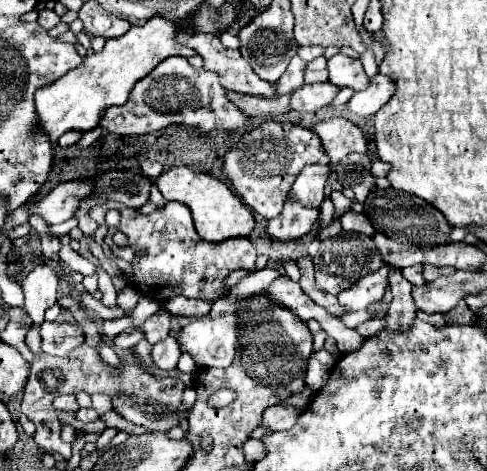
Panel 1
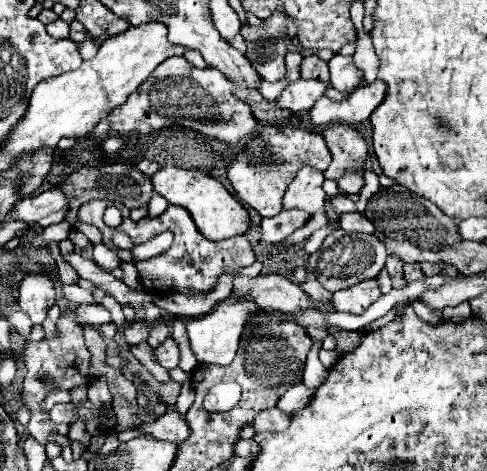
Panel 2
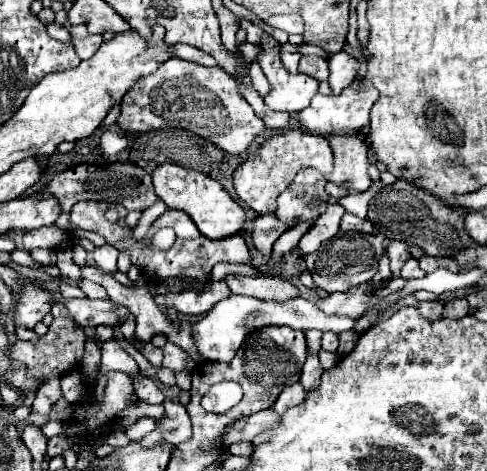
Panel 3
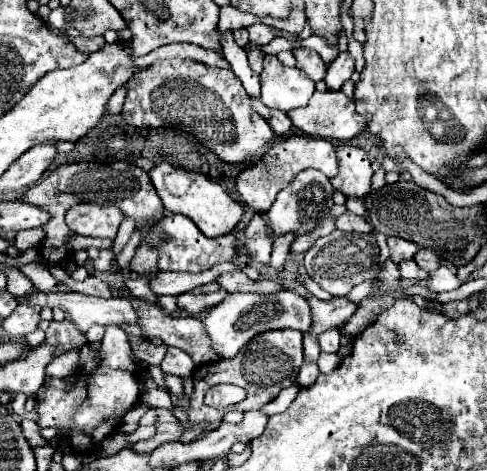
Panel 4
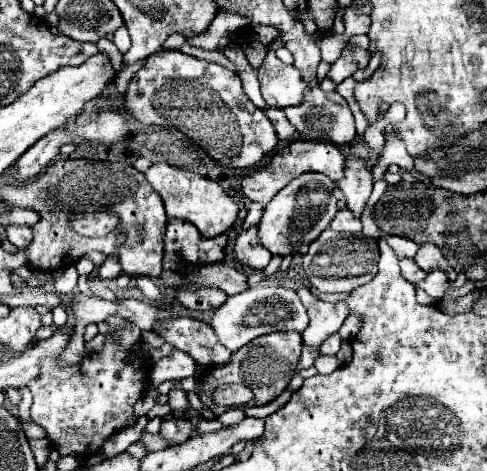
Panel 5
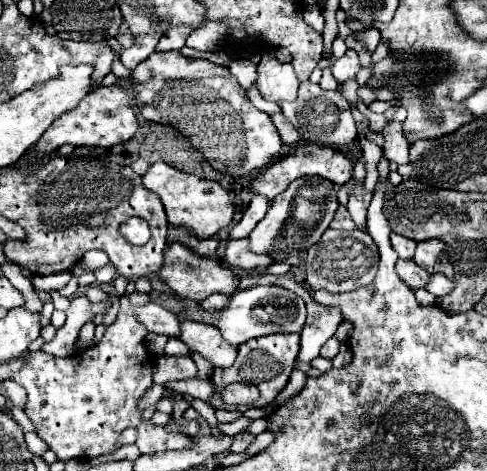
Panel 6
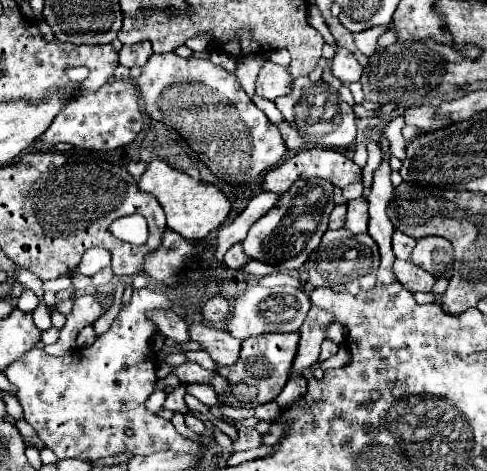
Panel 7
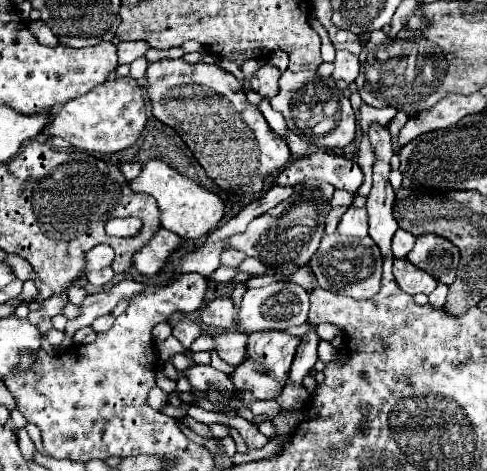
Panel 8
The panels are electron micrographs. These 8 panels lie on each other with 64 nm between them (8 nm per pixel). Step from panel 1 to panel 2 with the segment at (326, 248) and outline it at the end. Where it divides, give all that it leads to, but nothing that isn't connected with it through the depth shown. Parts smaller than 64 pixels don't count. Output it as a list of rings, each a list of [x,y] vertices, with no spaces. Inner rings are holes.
[[[342,230],[332,232],[322,242],[322,248],[308,258],[312,272],[316,272],[318,282],[328,292],[344,290],[344,288],[350,288],[362,280],[376,278],[378,272],[384,268],[384,262],[386,262],[386,248],[380,240],[380,234],[346,234]]]

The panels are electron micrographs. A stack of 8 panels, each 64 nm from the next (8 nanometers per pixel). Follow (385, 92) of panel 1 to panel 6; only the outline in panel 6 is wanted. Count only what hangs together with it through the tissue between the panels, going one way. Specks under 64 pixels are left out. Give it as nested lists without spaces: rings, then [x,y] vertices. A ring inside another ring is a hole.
[[[302,82],[298,98],[294,102],[284,102],[280,104],[282,114],[288,118],[288,122],[300,132],[304,142],[312,144],[328,144],[328,146],[344,146],[356,140],[356,122],[350,110],[350,104],[346,98],[334,90],[334,92],[324,92],[318,84],[312,82]]]

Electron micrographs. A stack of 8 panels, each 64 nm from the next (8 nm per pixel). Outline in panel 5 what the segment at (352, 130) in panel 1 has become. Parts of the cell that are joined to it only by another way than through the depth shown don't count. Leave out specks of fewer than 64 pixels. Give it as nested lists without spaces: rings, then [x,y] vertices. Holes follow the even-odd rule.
[[[346,156],[344,180],[338,180],[336,186],[344,192],[348,208],[360,216],[364,204],[372,192],[372,172],[368,170],[366,162],[358,156]]]

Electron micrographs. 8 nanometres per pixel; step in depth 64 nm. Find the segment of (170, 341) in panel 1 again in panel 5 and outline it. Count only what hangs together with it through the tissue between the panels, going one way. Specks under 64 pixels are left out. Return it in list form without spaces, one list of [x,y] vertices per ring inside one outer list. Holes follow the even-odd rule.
[[[172,350],[170,356],[166,356],[154,364],[152,382],[154,382],[154,386],[158,386],[164,380],[190,378],[190,376],[194,376],[194,372],[196,372],[196,362],[192,360],[192,356],[188,356],[186,352],[180,352],[180,350]]]

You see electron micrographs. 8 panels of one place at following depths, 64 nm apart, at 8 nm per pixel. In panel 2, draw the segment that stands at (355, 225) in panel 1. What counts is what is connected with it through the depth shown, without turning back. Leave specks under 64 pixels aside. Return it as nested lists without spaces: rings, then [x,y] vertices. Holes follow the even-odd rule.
[[[352,212],[352,214],[342,214],[340,216],[340,226],[344,232],[364,232],[364,234],[374,234],[374,226],[372,222],[358,214],[358,212]]]

